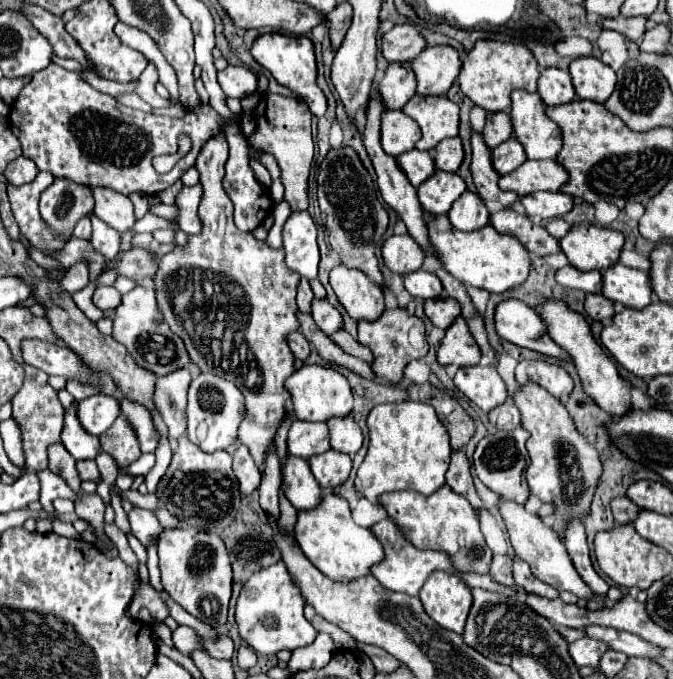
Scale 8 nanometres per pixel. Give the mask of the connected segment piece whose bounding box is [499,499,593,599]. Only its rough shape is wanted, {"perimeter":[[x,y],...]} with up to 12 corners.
{"perimeter":[[499,501],[517,557],[537,579],[593,599],[539,515]]}

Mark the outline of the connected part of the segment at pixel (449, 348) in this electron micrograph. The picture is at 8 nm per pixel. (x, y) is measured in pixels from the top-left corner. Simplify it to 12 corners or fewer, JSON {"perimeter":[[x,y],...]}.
{"perimeter":[[463,317],[445,331],[441,365],[477,365],[481,351]]}

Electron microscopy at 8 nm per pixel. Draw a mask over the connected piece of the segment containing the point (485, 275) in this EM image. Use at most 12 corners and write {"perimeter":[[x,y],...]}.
{"perimeter":[[429,215],[429,243],[461,283],[503,293],[529,251],[491,225],[459,231]]}

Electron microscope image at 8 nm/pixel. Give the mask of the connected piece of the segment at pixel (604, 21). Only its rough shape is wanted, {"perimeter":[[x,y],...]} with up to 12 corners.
{"perimeter":[[647,17],[597,19],[599,27],[619,31],[631,41],[645,35]]}

